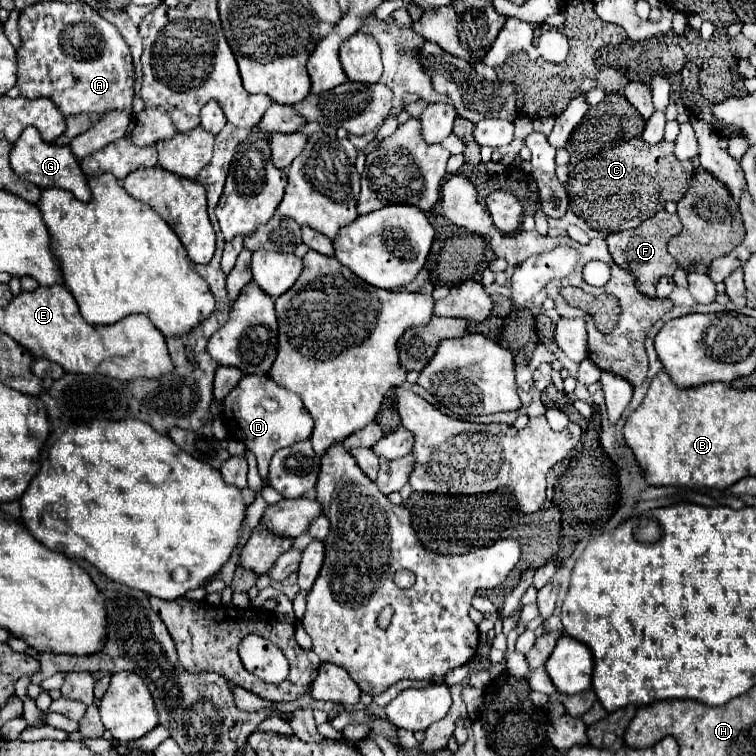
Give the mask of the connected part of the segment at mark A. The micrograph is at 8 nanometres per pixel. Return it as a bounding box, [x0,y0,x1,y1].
[18,1,134,115]

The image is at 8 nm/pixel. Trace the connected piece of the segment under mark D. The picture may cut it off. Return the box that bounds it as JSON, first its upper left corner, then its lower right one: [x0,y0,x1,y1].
[222,375,312,477]

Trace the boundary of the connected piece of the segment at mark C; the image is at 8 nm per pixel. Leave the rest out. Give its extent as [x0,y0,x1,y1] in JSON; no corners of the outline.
[566,137,694,233]

